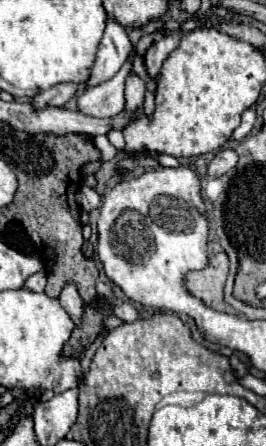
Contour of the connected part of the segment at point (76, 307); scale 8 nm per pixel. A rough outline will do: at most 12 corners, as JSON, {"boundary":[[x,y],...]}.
{"boundary":[[66,282],[60,304],[76,326],[82,324],[84,302],[74,282]]}

